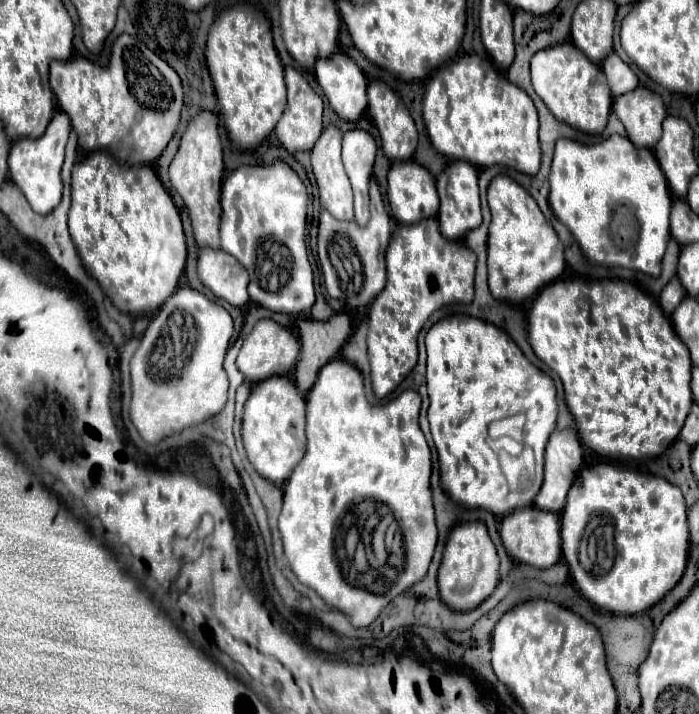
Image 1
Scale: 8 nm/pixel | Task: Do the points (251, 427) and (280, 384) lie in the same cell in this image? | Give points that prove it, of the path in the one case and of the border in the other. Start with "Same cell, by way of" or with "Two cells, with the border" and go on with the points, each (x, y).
Same cell, by way of (249, 423), (260, 397)

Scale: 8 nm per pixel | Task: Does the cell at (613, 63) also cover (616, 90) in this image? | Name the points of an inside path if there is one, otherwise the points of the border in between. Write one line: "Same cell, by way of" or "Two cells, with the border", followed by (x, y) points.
Same cell, by way of (615, 77)

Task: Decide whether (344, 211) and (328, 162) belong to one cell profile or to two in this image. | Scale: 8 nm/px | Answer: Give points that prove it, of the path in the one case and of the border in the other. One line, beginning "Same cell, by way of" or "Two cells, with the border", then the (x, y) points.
Same cell, by way of (334, 196)

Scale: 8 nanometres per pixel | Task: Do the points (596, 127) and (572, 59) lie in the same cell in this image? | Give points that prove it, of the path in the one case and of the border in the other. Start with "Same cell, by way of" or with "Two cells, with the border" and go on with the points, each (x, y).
Same cell, by way of (593, 120), (587, 116), (583, 95), (587, 70)

